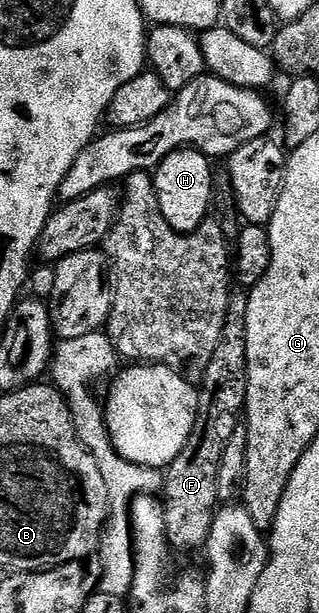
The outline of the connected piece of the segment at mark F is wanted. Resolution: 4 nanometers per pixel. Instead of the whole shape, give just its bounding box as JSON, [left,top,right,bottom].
[161,293,247,551]

